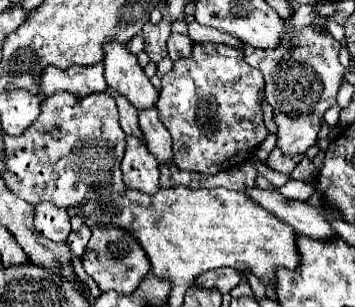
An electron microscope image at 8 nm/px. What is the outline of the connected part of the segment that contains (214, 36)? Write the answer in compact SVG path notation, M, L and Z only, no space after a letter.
M191 22L189 24L189 36L193 42L223 42L223 44L229 44L229 46L235 46L235 48L241 48L245 46L239 38L227 34L227 32L219 32L215 28L205 28L197 22Z

